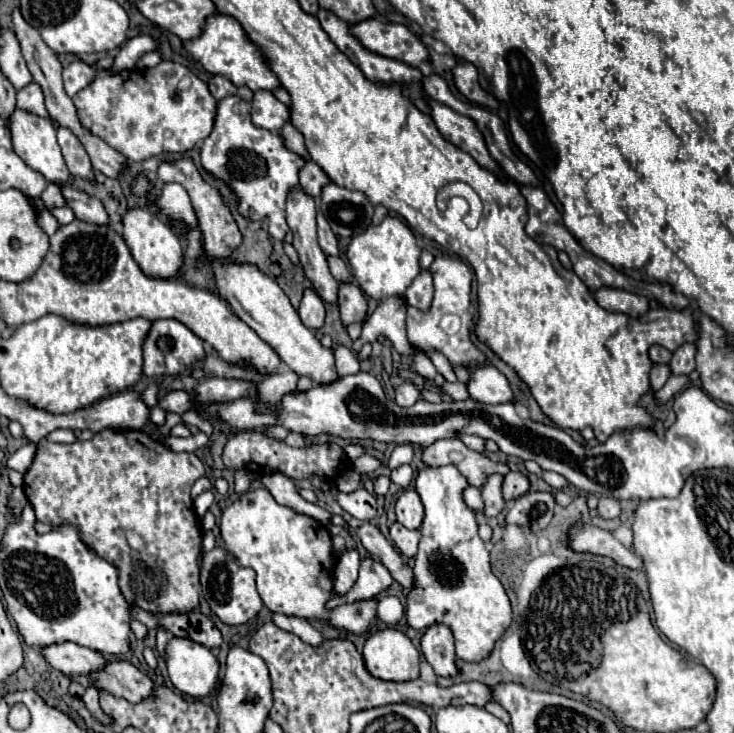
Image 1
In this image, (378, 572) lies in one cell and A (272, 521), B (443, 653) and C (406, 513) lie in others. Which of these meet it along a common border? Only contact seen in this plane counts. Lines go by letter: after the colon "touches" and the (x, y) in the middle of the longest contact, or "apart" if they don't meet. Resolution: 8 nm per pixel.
A: touches (346, 601)
B: apart
C: apart

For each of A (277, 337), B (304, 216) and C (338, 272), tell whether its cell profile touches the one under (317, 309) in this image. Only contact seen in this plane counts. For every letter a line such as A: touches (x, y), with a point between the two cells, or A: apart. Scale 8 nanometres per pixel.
A: touches (302, 321)
B: touches (318, 295)
C: apart

